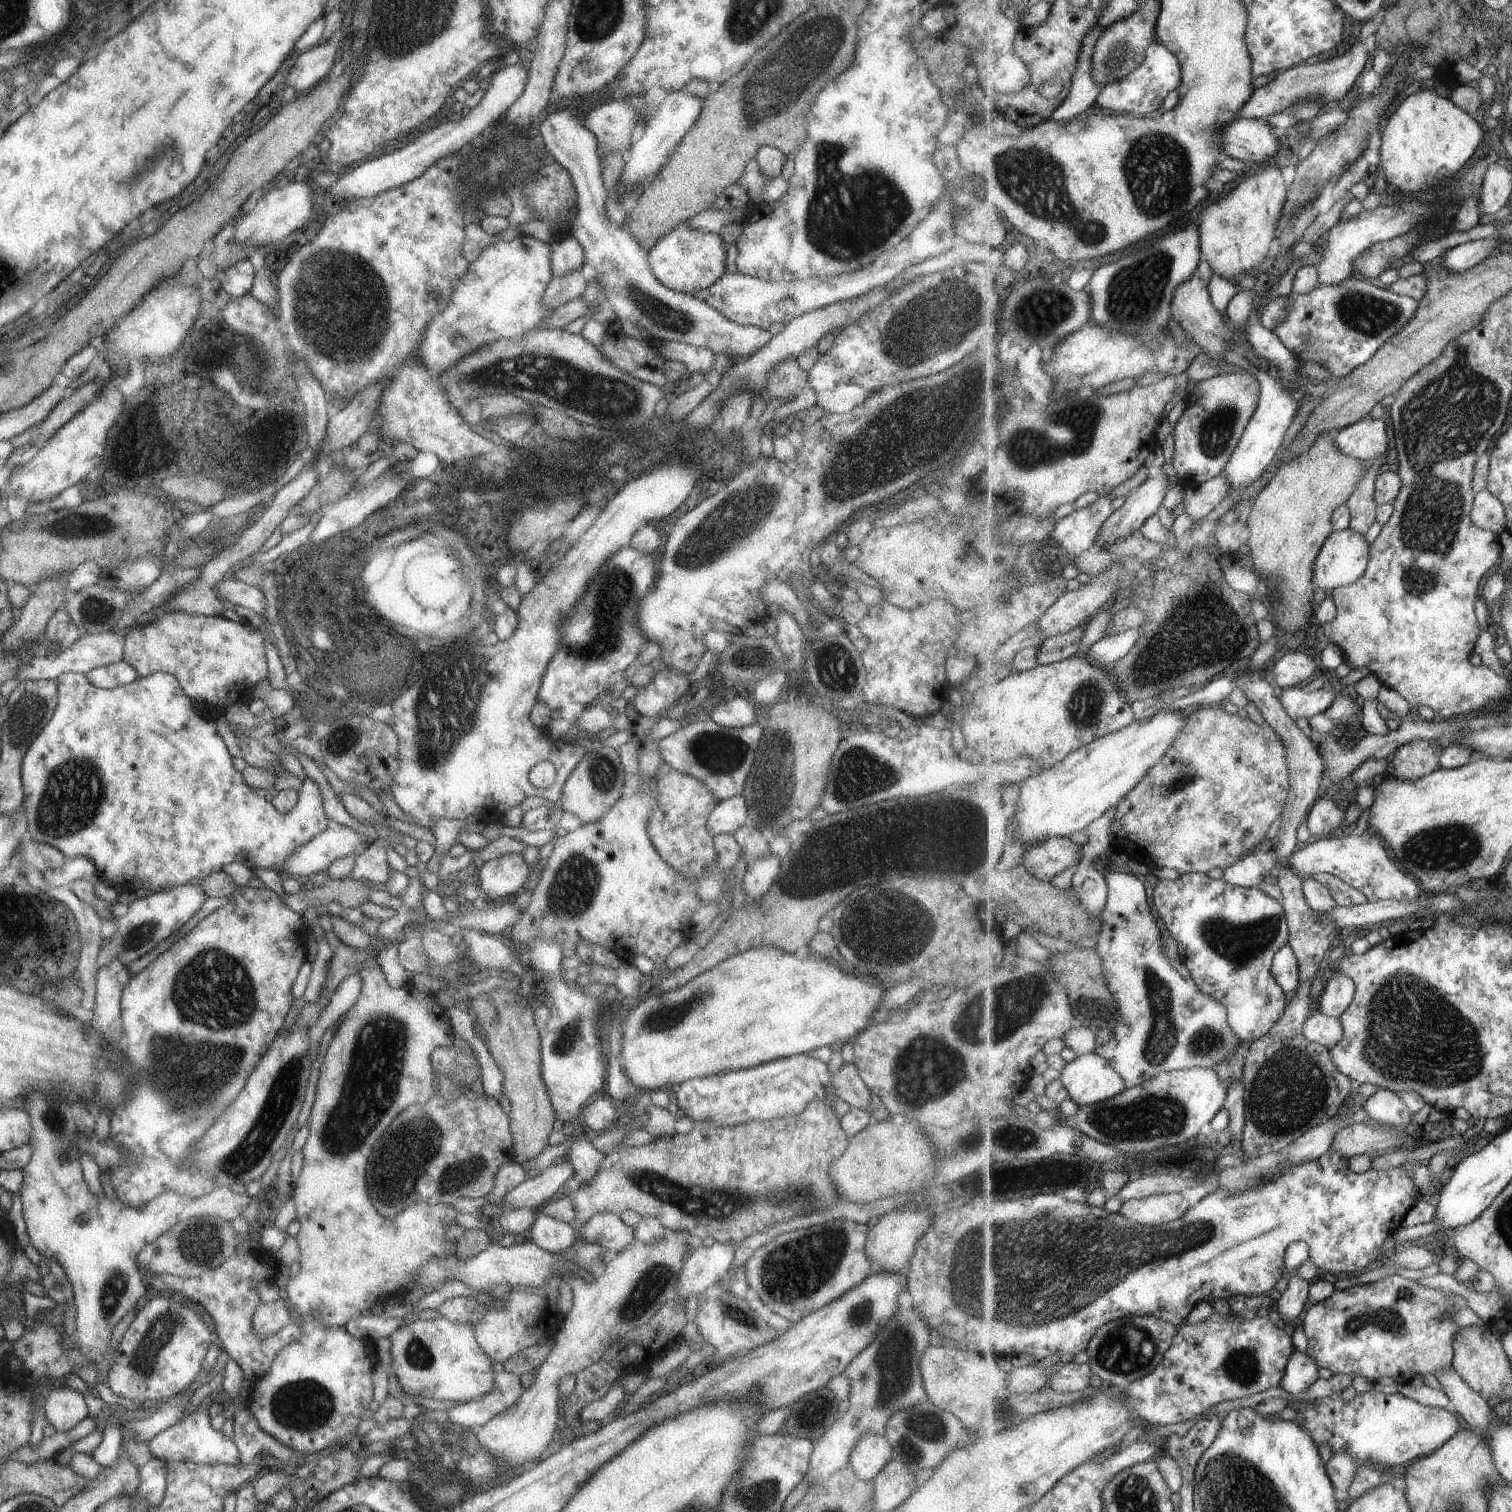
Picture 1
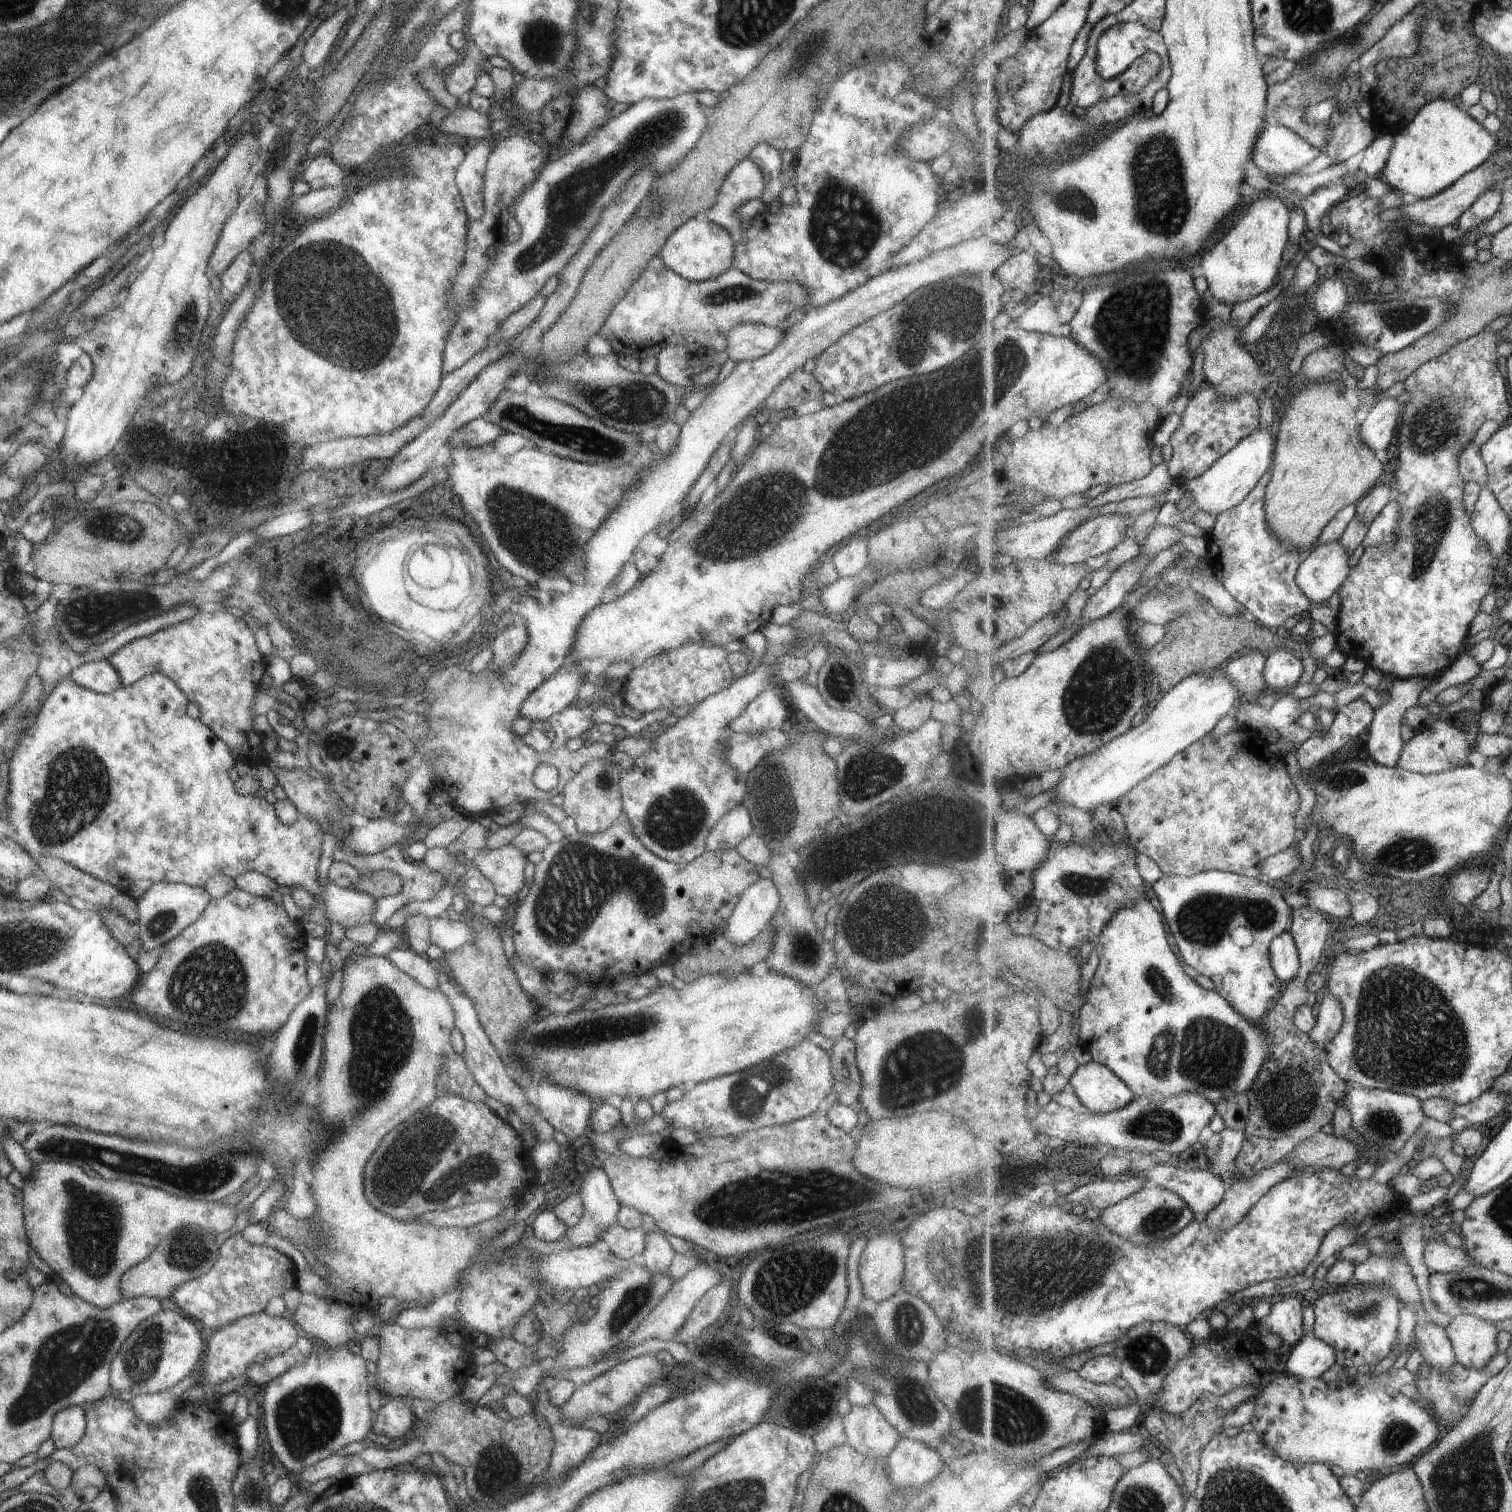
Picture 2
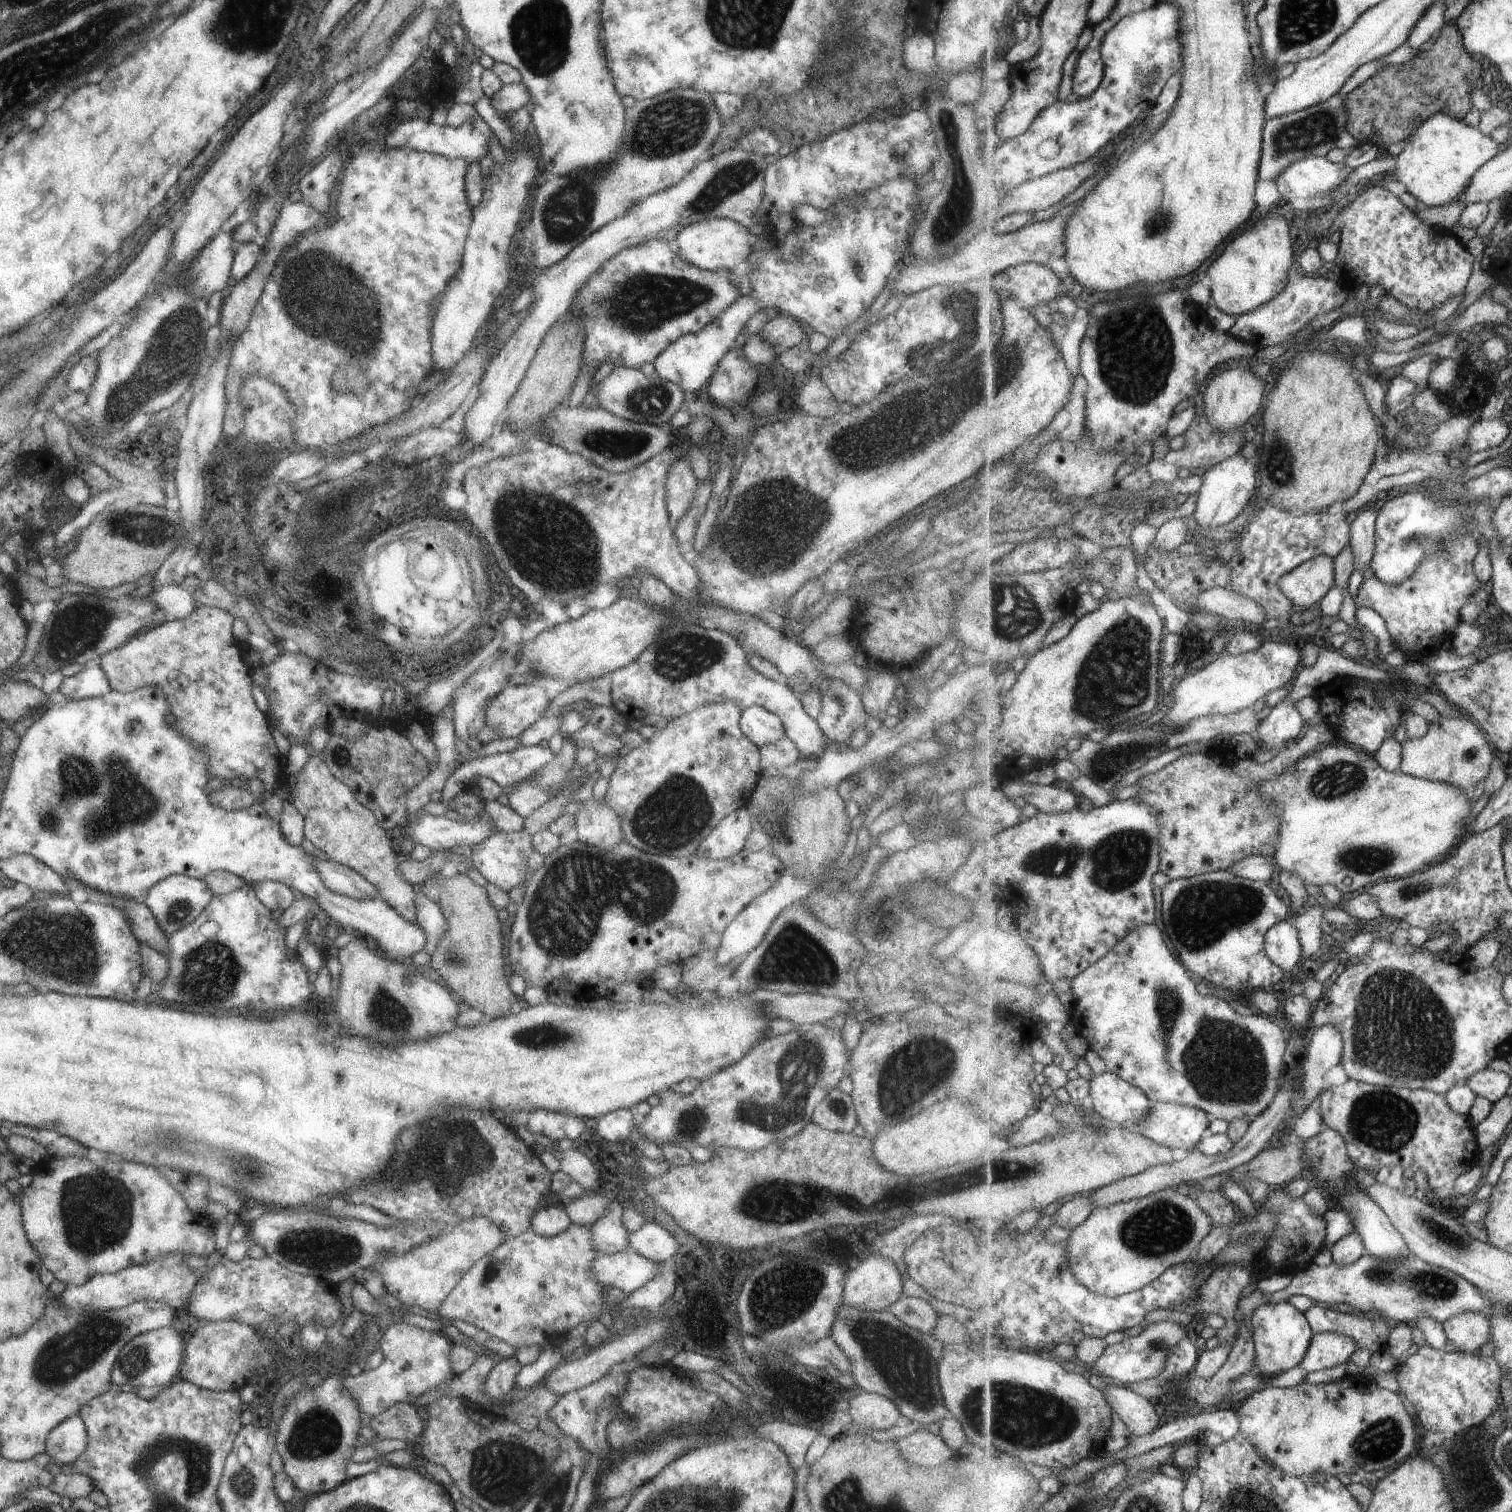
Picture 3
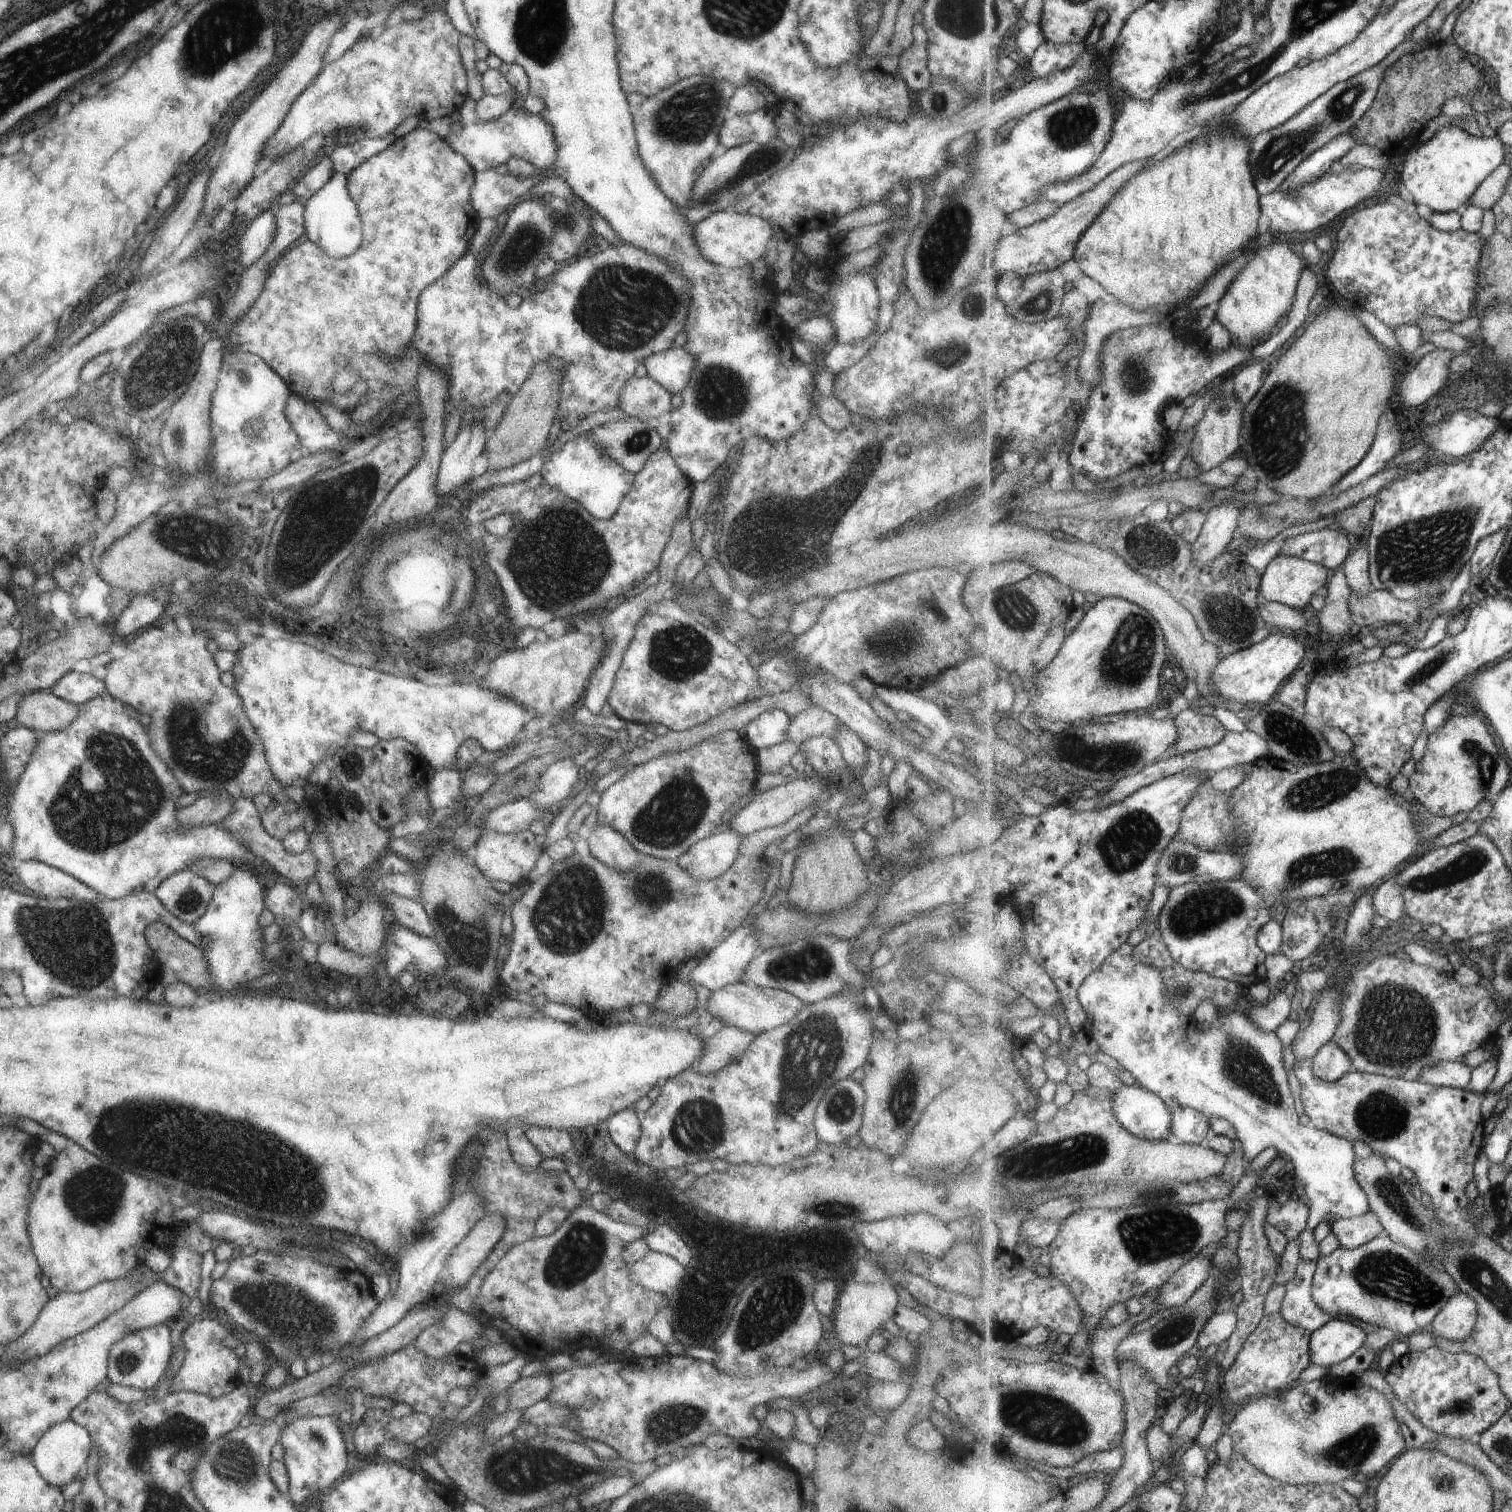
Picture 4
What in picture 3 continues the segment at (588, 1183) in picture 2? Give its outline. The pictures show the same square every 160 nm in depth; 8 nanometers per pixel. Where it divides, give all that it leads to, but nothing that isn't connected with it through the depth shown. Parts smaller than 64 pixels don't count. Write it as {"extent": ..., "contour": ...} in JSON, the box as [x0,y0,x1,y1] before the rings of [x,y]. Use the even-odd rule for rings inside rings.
{"extent":[589,1196,628,1255],"contour":[[[610,1196],[610,1203],[603,1215],[589,1225],[589,1248],[592,1252],[610,1255],[628,1250],[628,1232],[620,1223],[623,1203]]]}

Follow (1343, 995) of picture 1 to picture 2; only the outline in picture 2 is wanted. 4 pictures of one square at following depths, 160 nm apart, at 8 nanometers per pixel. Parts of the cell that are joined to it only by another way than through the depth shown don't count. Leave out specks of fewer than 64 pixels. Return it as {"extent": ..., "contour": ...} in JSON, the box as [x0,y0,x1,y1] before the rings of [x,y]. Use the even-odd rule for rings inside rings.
{"extent":[1310,992,1344,1051],"contour":[[[1329,992],[1321,1002],[1317,1018],[1317,1024],[1310,1035],[1317,1046],[1327,1051],[1344,1023],[1344,1008],[1340,999]]]}

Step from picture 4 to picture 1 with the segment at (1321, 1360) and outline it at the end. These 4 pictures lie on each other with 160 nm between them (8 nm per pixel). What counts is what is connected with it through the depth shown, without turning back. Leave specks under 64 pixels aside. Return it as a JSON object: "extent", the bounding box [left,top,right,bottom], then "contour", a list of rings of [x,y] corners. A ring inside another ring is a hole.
{"extent":[1281,1350,1319,1395],"contour":[[[1295,1350],[1288,1362],[1281,1387],[1291,1395],[1301,1394],[1319,1380],[1319,1367],[1308,1350]]]}

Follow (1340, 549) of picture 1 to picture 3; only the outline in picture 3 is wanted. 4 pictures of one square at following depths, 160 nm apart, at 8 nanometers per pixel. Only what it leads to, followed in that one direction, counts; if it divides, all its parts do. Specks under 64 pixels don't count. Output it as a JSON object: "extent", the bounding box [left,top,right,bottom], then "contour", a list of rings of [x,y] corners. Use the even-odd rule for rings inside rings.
{"extent":[1278,556,1335,608],"contour":[[[1320,556],[1301,563],[1281,577],[1278,586],[1292,604],[1315,608],[1335,586],[1335,559]]]}

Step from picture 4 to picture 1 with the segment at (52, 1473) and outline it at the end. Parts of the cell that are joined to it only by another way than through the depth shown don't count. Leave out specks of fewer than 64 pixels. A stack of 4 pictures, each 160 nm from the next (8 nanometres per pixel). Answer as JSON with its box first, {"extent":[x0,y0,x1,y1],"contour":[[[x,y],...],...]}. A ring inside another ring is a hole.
{"extent":[42,1386,89,1432],"contour":[[[65,1386],[50,1389],[42,1402],[42,1413],[55,1432],[67,1432],[89,1415],[83,1396]]]}

